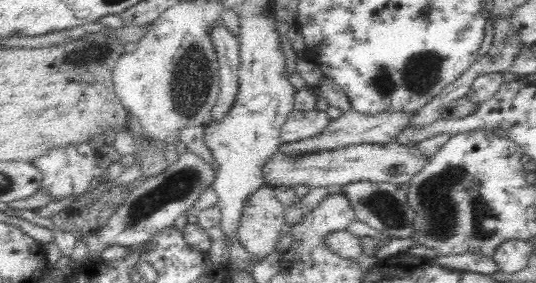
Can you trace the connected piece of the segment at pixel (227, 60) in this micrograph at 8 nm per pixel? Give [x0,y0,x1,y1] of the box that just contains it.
[209,21,240,125]

